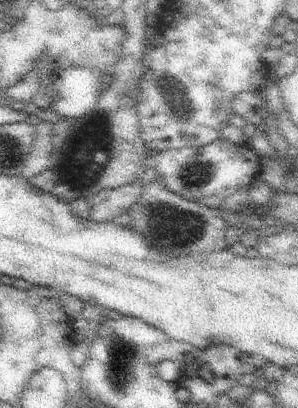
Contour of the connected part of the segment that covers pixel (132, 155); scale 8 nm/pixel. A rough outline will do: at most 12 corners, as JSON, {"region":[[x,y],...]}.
{"region":[[124,22],[96,108],[52,152],[68,204],[136,180],[144,22]]}

